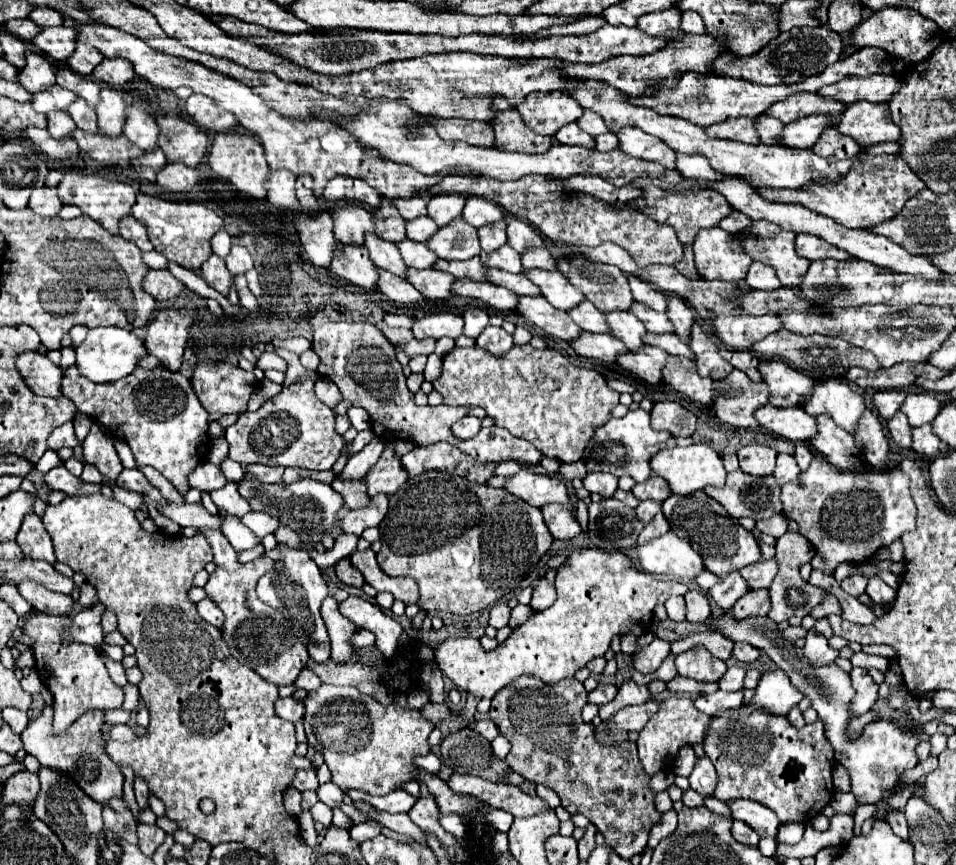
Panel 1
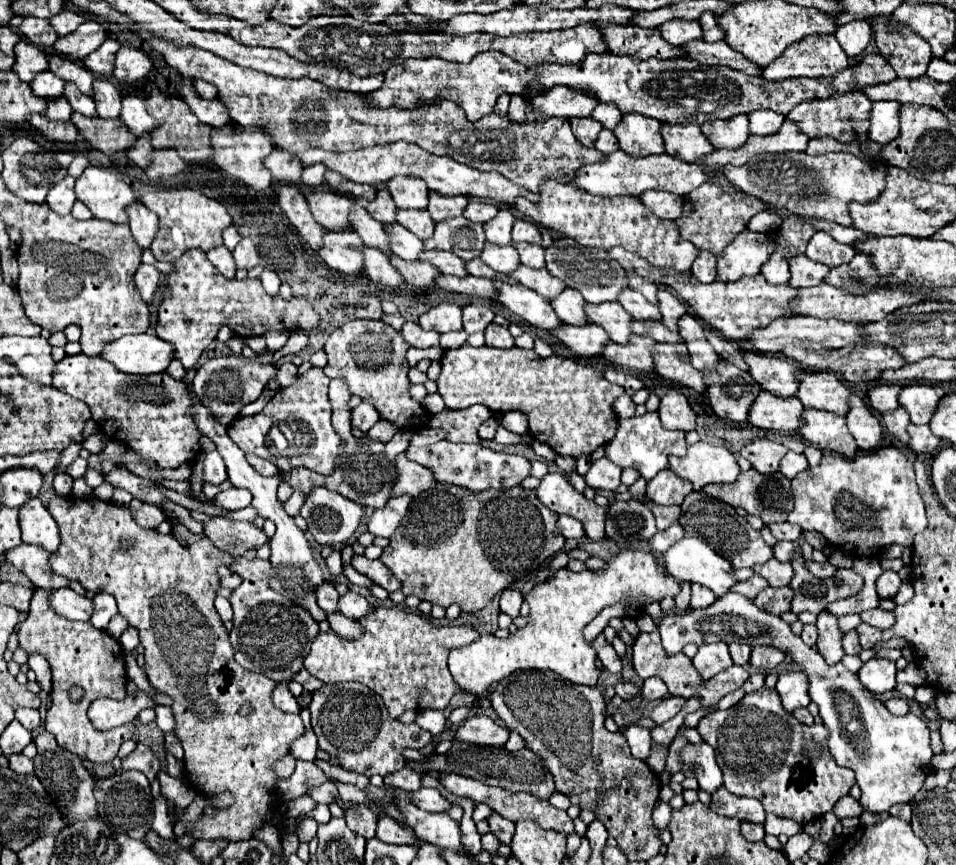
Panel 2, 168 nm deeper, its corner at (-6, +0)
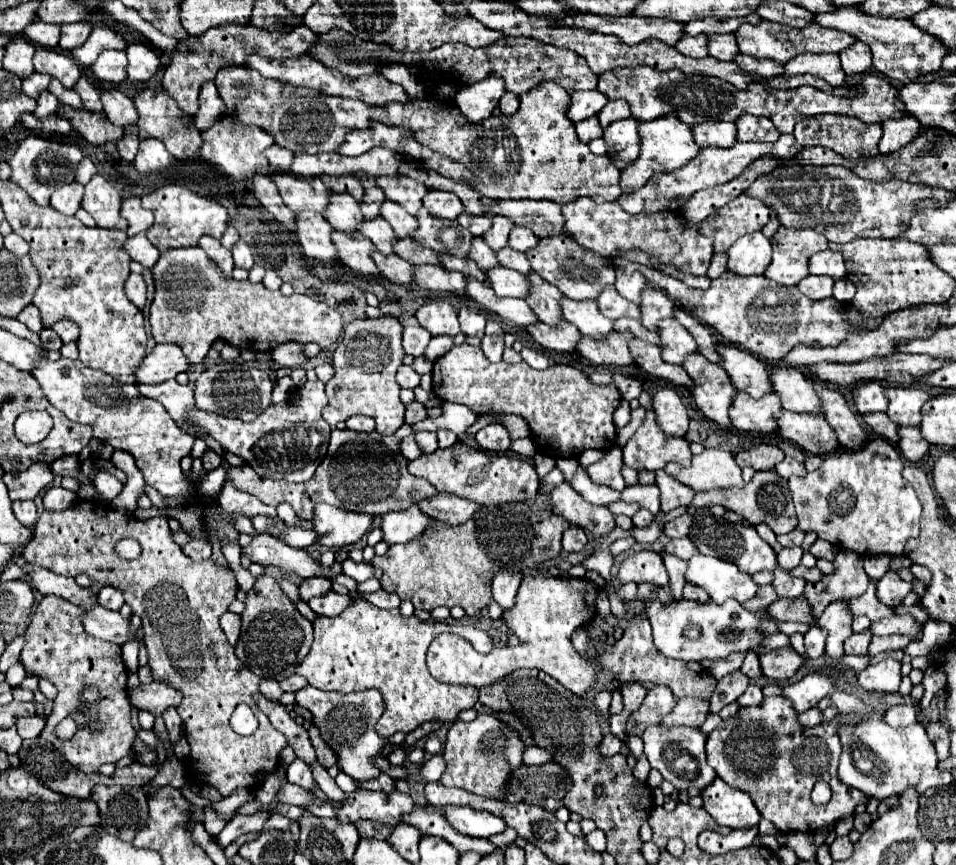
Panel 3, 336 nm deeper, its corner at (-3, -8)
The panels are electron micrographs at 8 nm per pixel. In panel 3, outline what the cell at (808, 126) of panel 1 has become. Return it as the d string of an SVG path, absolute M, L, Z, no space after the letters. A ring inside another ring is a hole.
M782 134L772 144L736 142L732 148L726 148L726 150L724 148L700 148L698 156L694 160L690 160L686 166L682 166L674 172L654 174L648 180L648 184L644 184L636 192L622 194L614 202L620 204L630 214L640 214L640 212L652 214L652 212L664 212L664 210L676 212L684 206L684 202L694 192L704 190L704 188L712 188L712 186L718 186L718 184L726 184L728 180L734 180L736 176L740 176L740 172L744 172L744 168L748 168L748 164L752 164L752 160L758 160L760 156L776 156L778 160L792 160L798 152L800 152L800 144L796 144L796 138L792 134Z

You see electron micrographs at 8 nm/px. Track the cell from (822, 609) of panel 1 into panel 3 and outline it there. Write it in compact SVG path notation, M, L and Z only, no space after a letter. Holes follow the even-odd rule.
M870 580L870 584L868 584L868 590L866 590L862 596L850 600L848 608L850 608L850 614L852 614L854 618L856 618L856 616L868 616L870 620L880 620L880 618L886 618L886 616L892 616L892 614L894 614L890 606L882 604L882 602L876 598L876 586L874 586L872 580Z

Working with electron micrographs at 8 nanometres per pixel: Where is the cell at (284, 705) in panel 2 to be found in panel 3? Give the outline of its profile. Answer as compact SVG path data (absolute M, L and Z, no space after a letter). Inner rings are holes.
M262 680L260 682L260 692L264 698L272 700L272 702L278 702L280 696L284 694L284 690L280 688L280 684L276 680Z

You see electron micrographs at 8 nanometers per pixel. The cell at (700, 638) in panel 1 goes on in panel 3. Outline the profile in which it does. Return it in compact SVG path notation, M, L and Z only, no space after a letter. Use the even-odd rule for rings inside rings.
M748 652L748 654L746 654L740 672L746 674L748 678L752 678L752 680L758 678L758 676L762 676L762 672L760 672L760 662L758 662L758 654L756 654L756 652Z

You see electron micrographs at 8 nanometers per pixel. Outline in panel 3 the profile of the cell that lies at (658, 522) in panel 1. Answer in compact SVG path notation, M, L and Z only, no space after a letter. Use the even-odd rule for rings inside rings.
M674 538L674 540L670 540L666 546L664 546L664 552L666 554L674 554L674 556L678 556L678 558L682 558L682 560L688 560L690 556L694 556L698 550L696 550L696 546L690 542L690 538Z

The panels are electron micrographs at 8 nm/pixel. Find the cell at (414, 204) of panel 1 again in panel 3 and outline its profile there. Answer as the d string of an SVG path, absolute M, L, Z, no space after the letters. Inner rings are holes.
M394 174L394 176L380 176L376 178L376 184L384 190L386 198L400 204L408 214L414 214L422 206L422 198L428 194L428 188L410 176Z

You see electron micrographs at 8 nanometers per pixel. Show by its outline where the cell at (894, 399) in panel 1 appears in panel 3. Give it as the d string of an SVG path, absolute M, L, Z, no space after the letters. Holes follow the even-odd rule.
M866 382L852 390L852 400L860 414L870 412L886 412L888 398L884 396L884 388L878 382Z

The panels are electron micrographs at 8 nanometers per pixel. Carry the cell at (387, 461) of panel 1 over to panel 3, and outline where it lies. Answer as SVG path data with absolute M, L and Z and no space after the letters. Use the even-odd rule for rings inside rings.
M438 492L436 496L432 496L428 500L420 500L418 506L424 514L428 514L432 518L440 518L452 526L466 522L472 516L472 512L476 512L480 508L480 504L462 500L458 496L448 496L448 492Z

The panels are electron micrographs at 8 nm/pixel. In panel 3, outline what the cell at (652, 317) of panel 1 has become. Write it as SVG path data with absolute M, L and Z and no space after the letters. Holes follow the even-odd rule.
M604 288L604 292L598 296L596 300L600 312L612 320L618 318L634 318L640 320L640 308L632 302L628 302L626 298L622 298L616 288Z

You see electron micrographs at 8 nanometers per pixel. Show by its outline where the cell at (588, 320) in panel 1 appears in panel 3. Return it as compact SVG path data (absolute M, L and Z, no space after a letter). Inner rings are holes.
M534 272L528 274L528 278L532 282L532 292L528 294L526 302L532 306L538 320L552 326L560 324L560 320L564 320L564 314L560 312L560 300L564 298L564 294L556 286L544 282Z

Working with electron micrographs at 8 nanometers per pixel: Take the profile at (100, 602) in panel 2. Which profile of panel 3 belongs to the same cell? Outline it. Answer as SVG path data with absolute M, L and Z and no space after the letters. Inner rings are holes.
M106 586L98 592L98 604L108 608L108 610L120 610L122 604L124 604L124 598L122 598L122 592L112 588L112 586Z

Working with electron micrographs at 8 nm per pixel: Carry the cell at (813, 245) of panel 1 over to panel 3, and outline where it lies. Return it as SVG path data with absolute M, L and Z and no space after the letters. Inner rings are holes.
M830 248L814 254L808 262L808 268L810 268L810 274L824 274L824 276L830 276L834 280L840 280L846 276L844 258L840 256L840 252L834 252Z

